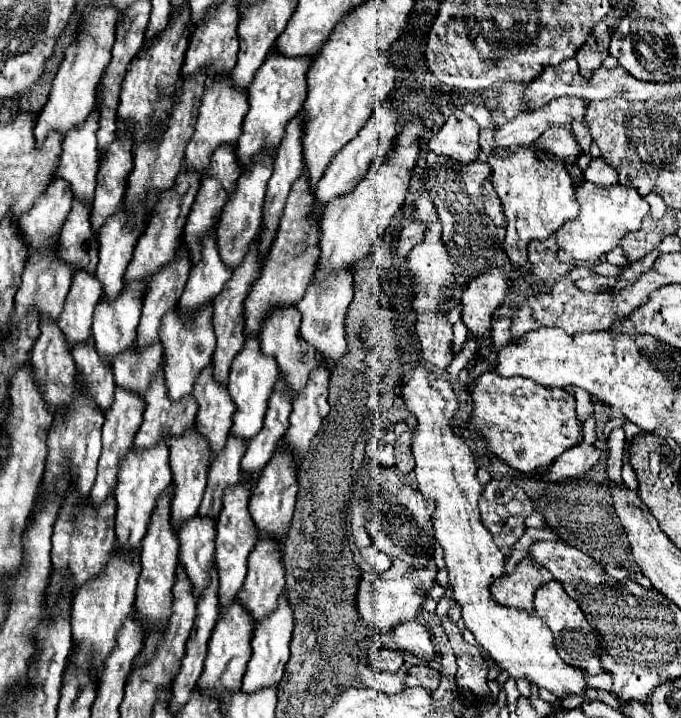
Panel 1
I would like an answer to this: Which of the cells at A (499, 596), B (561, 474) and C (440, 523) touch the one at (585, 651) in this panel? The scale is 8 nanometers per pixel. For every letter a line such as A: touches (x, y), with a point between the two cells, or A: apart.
A: touches (541, 587)
B: apart
C: touches (555, 645)

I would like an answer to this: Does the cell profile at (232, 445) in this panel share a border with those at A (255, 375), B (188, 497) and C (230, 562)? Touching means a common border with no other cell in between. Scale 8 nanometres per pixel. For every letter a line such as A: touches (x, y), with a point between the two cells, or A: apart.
A: touches (238, 438)
B: touches (205, 488)
C: touches (224, 496)

